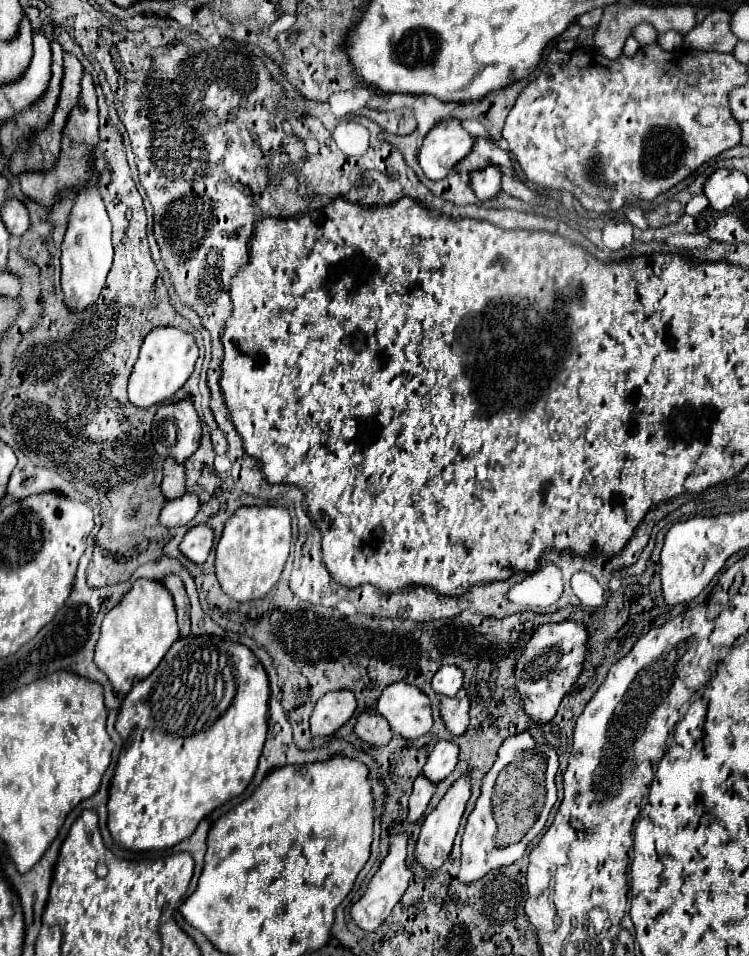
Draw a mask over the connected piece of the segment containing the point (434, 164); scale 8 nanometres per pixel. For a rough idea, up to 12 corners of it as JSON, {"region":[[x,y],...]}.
{"region":[[461,120],[435,124],[423,140],[419,164],[439,180],[467,156],[473,136]]}

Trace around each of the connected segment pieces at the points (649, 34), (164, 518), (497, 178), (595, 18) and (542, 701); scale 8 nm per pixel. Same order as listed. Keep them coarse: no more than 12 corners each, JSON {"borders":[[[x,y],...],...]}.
{"borders":[[[639,22],[633,36],[639,44],[651,44],[657,30],[649,22]],[[195,494],[165,502],[159,524],[187,526],[199,510]],[[493,164],[469,174],[481,202],[501,190],[501,170]],[[603,8],[583,14],[577,18],[583,30],[597,26],[601,16]],[[539,626],[515,662],[535,724],[555,718],[583,672],[587,626]]]}

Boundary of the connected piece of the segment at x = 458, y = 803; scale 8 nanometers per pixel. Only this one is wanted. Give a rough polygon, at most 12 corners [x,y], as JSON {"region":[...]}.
{"region":[[461,776],[423,820],[415,860],[437,870],[451,852],[469,778]]}

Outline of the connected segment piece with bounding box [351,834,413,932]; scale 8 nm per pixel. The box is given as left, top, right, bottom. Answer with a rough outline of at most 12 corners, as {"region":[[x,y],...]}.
{"region":[[407,836],[389,854],[367,892],[351,906],[353,922],[377,930],[413,874],[405,864]]}

